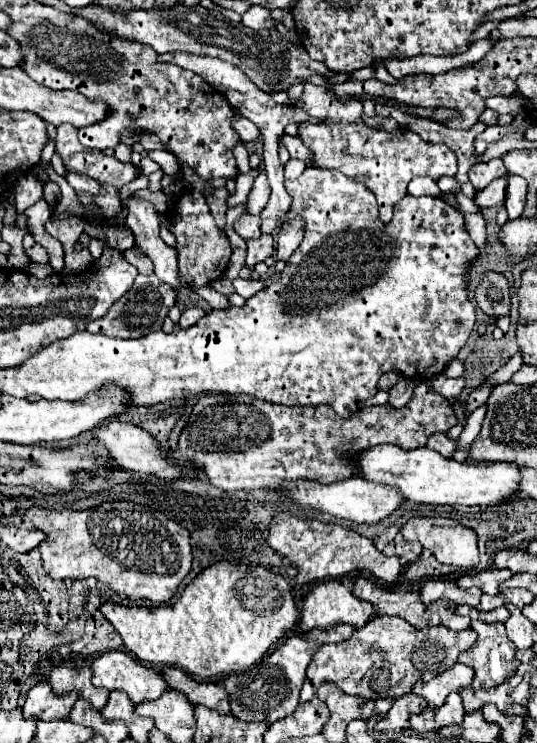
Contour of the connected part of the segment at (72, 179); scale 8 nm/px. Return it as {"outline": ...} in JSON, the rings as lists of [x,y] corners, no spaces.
{"outline":[[[66,171],[64,179],[66,179],[68,185],[74,187],[76,191],[98,191],[98,187],[102,187],[100,183],[94,183],[94,179],[90,179],[90,177],[86,177],[86,175],[70,173],[70,171]]]}

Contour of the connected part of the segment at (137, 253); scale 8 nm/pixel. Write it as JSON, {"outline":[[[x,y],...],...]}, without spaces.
{"outline":[[[132,247],[132,249],[124,251],[124,255],[126,255],[126,261],[132,263],[142,275],[152,275],[154,273],[154,265],[152,265],[150,257],[146,257],[146,253],[140,251],[138,247]]]}

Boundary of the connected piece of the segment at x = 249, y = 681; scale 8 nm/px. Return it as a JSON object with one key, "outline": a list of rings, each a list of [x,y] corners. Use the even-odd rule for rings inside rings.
{"outline":[[[336,625],[332,629],[314,629],[308,633],[292,635],[282,645],[278,645],[276,651],[270,657],[266,657],[266,661],[250,667],[240,675],[226,677],[224,687],[230,695],[232,715],[238,717],[240,721],[260,721],[260,723],[274,723],[278,719],[292,715],[294,709],[298,707],[300,687],[306,679],[306,669],[316,649],[326,643],[342,643],[352,633],[354,629],[350,625]]]}

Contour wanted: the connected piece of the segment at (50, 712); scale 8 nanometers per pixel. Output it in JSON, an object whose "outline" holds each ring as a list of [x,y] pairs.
{"outline":[[[38,683],[28,691],[28,699],[22,705],[26,719],[40,719],[40,721],[56,721],[68,719],[74,703],[78,701],[78,693],[56,695],[50,683]]]}

